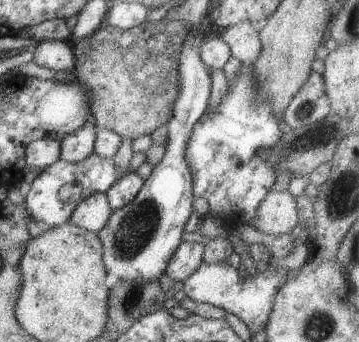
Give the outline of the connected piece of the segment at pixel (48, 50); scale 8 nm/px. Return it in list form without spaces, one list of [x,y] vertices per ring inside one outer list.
[[[44,40],[31,48],[32,61],[58,73],[69,73],[74,68],[74,55],[67,41]]]

